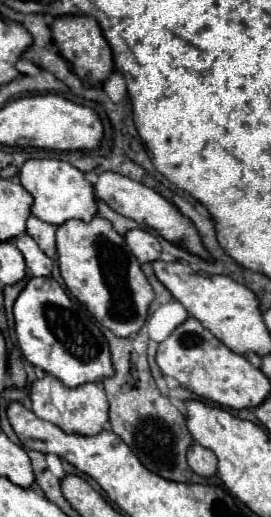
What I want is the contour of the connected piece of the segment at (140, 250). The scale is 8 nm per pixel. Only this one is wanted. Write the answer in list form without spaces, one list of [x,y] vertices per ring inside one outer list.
[[[131,229],[125,233],[125,243],[133,255],[143,261],[155,261],[161,257],[161,245],[153,233],[147,229]]]

